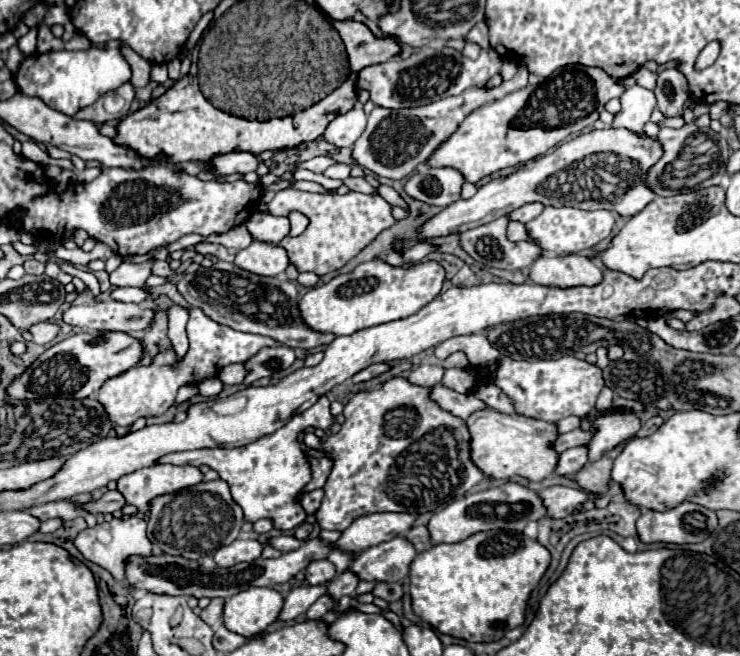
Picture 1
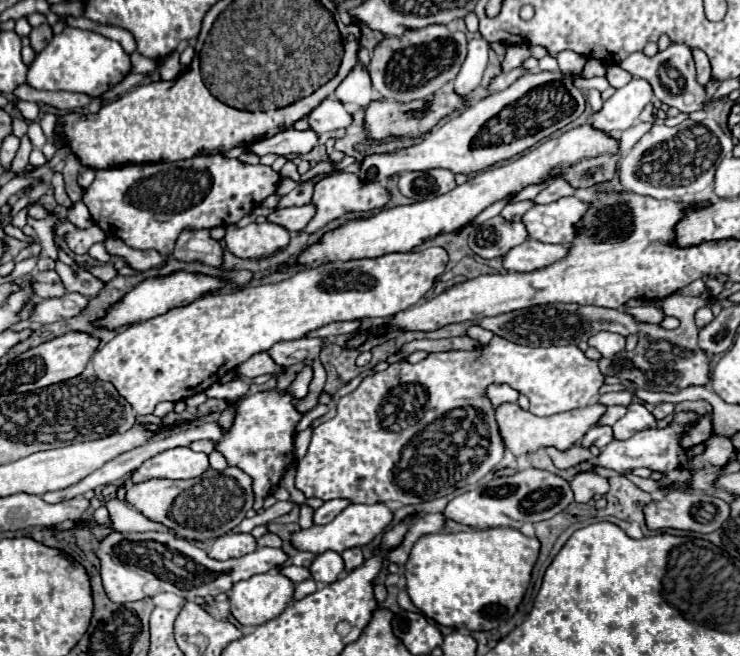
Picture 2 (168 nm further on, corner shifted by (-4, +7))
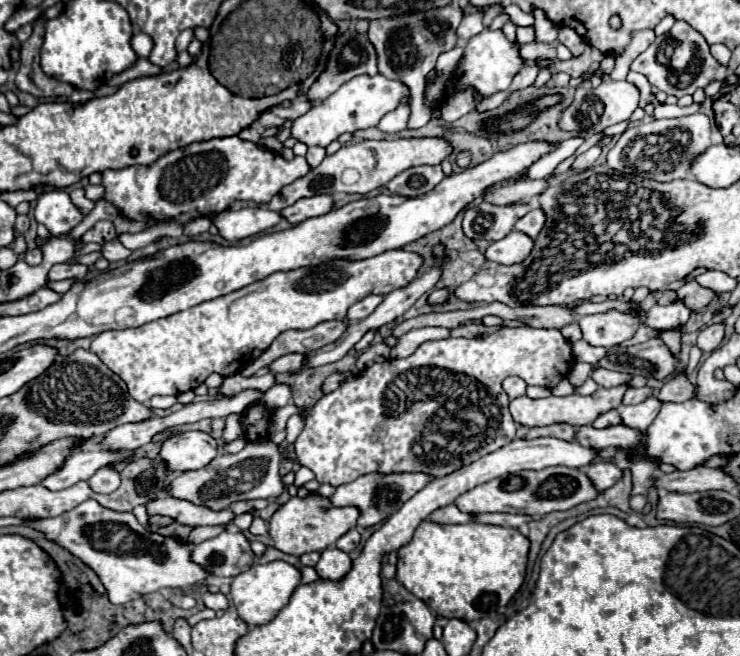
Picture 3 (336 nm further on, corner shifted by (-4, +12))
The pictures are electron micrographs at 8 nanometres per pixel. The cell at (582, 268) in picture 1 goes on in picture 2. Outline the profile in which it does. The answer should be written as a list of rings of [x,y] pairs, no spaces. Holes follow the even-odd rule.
[[[527,239],[521,245],[509,249],[509,253],[505,253],[503,267],[507,271],[535,271],[563,259],[565,255],[565,245],[549,245],[535,239]]]

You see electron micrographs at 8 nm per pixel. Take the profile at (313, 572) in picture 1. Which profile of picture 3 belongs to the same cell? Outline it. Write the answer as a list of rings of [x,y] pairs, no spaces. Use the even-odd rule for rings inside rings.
[[[325,548],[321,552],[319,562],[315,564],[315,570],[325,580],[339,580],[345,576],[351,568],[351,556],[339,548]]]

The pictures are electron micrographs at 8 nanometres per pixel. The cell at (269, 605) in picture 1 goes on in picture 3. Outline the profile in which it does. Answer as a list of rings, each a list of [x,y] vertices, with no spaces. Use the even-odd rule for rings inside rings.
[[[281,560],[269,562],[269,564],[257,564],[249,568],[247,572],[239,574],[231,582],[231,600],[239,612],[239,616],[249,626],[261,626],[275,618],[275,614],[289,602],[293,590],[301,584],[301,572]]]

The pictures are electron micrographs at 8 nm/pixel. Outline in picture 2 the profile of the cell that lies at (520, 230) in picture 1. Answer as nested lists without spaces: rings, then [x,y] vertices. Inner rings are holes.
[[[517,201],[517,203],[509,203],[501,215],[507,219],[507,221],[521,221],[521,217],[533,207],[533,201]]]

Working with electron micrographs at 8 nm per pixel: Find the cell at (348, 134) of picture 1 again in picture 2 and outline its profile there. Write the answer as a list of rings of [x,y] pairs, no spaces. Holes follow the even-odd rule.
[[[329,95],[325,101],[321,101],[321,105],[317,105],[317,109],[313,109],[313,113],[309,113],[309,117],[305,117],[309,127],[317,133],[327,133],[339,127],[349,127],[351,125],[351,113],[341,105],[341,101],[337,101],[333,95]]]

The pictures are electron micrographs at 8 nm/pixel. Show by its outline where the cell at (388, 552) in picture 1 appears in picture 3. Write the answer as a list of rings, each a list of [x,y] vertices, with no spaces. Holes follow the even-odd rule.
[[[449,504],[449,506],[439,508],[437,512],[433,512],[427,520],[437,522],[437,524],[467,524],[467,522],[471,522],[471,518],[473,518],[473,514],[459,512],[455,504]]]

